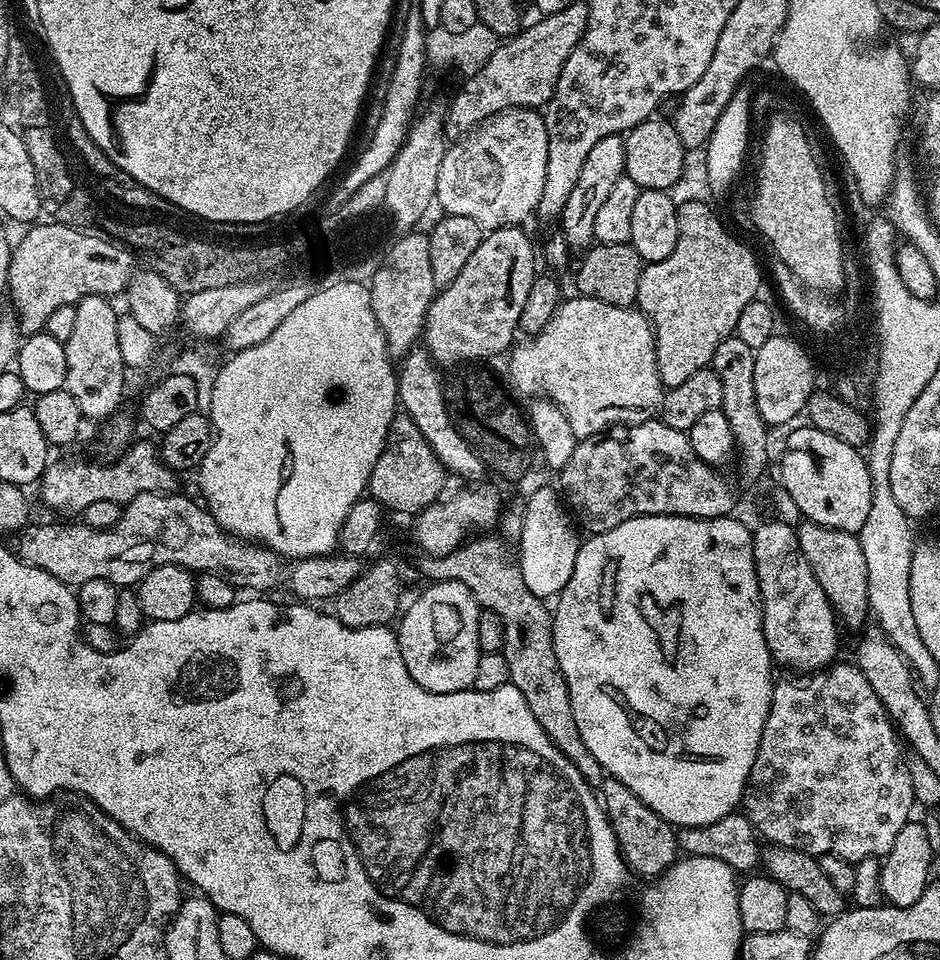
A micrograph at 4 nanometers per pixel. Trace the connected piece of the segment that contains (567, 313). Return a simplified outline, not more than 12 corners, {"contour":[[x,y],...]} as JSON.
{"contour":[[579,294],[507,359],[577,438],[662,399],[652,321]]}

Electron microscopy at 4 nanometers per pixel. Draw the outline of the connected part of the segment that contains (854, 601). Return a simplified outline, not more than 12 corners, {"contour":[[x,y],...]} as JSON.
{"contour":[[804,520],[798,546],[833,611],[863,629],[870,609],[859,535]]}

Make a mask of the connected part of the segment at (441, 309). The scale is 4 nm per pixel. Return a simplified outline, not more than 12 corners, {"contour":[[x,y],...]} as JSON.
{"contour":[[520,226],[491,229],[439,289],[437,365],[507,353],[538,275]]}

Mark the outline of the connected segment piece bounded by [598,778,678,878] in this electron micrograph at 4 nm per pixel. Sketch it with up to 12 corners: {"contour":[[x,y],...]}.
{"contour":[[608,778],[598,796],[624,863],[644,878],[678,859],[677,829]]}

